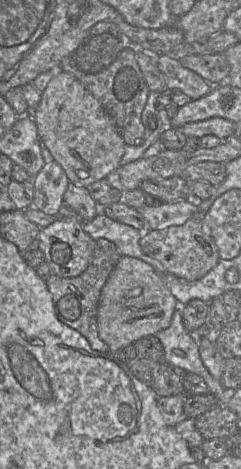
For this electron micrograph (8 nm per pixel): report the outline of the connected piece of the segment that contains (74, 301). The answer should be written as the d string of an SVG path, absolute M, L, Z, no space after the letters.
M100 238L96 241L94 255L87 269L79 276L64 278L55 274L46 281L53 297L53 304L58 319L80 332L92 349L101 353L108 352L108 345L98 336L97 313L101 290L116 266L121 254L111 241Z

